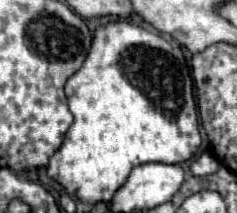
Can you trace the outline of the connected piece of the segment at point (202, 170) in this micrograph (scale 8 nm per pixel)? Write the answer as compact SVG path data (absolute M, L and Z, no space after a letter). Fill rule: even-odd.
M204 152L200 158L196 158L190 166L190 172L194 176L208 176L208 174L214 174L218 172L220 168L220 162L210 154L210 152Z

